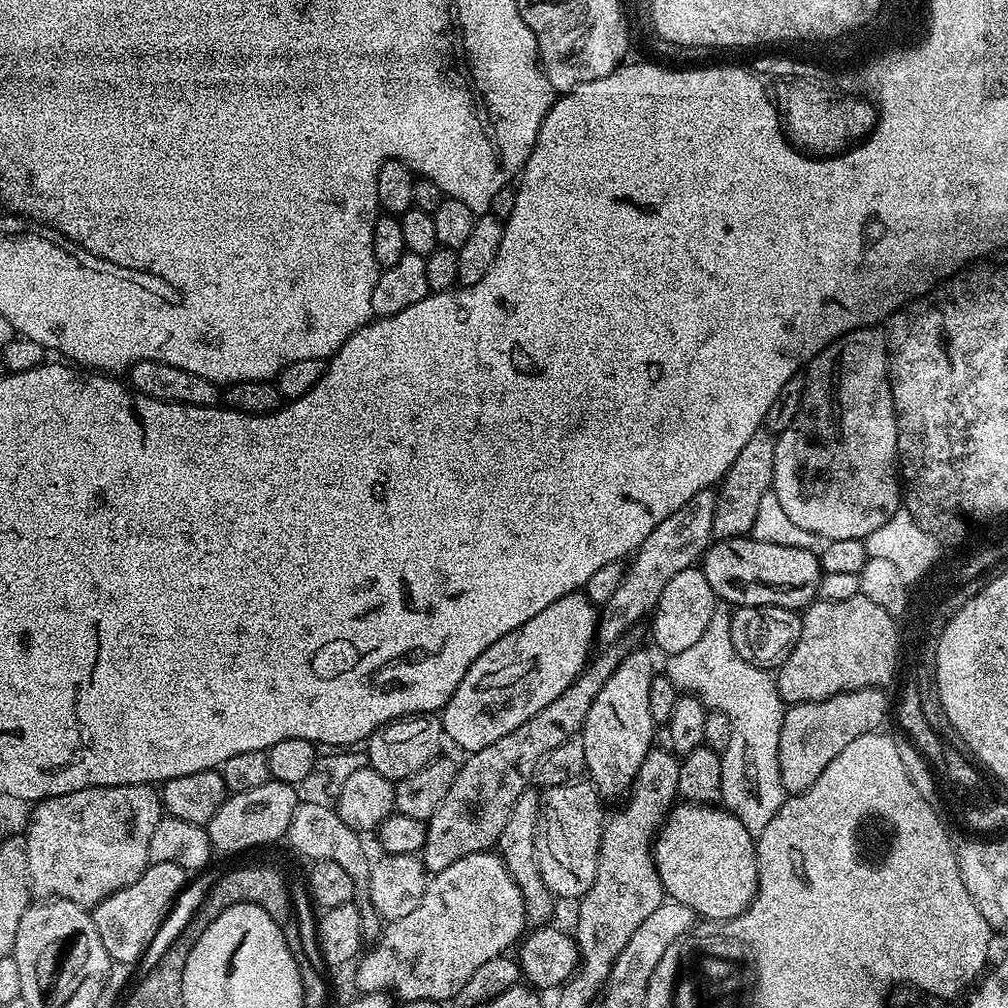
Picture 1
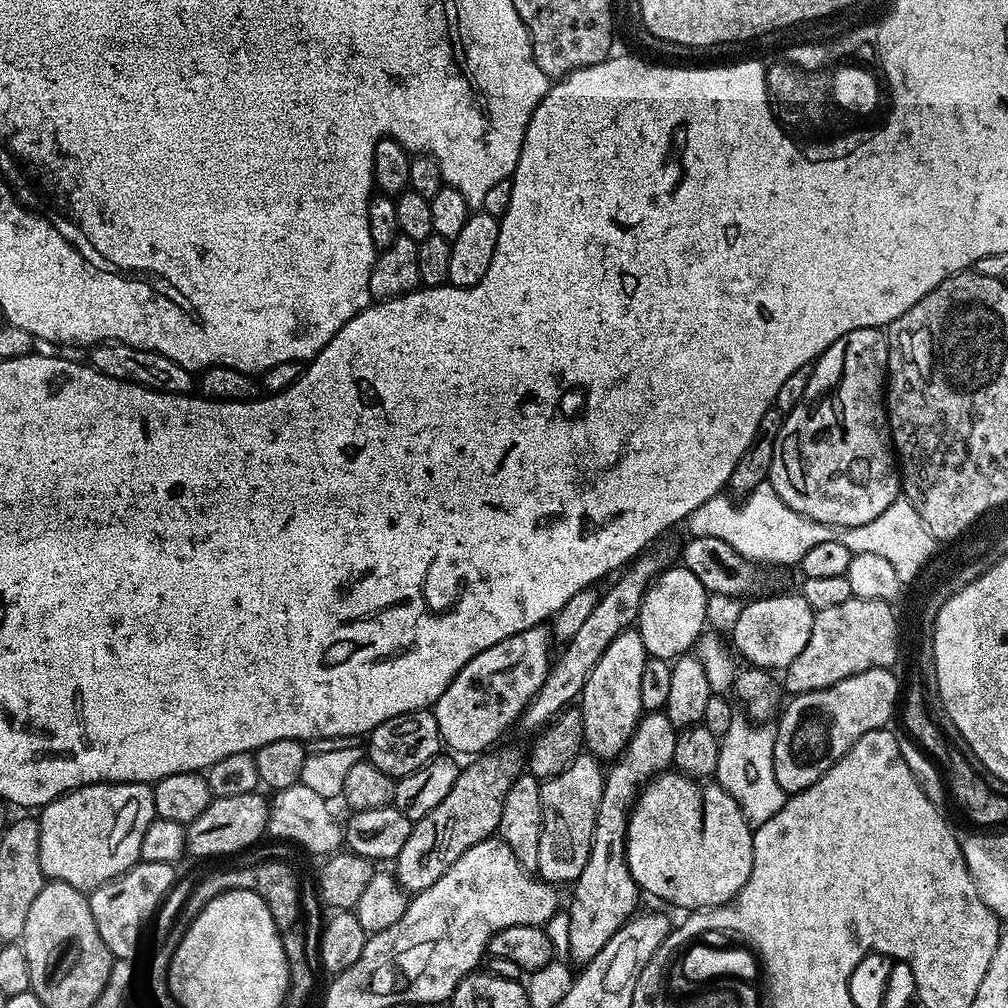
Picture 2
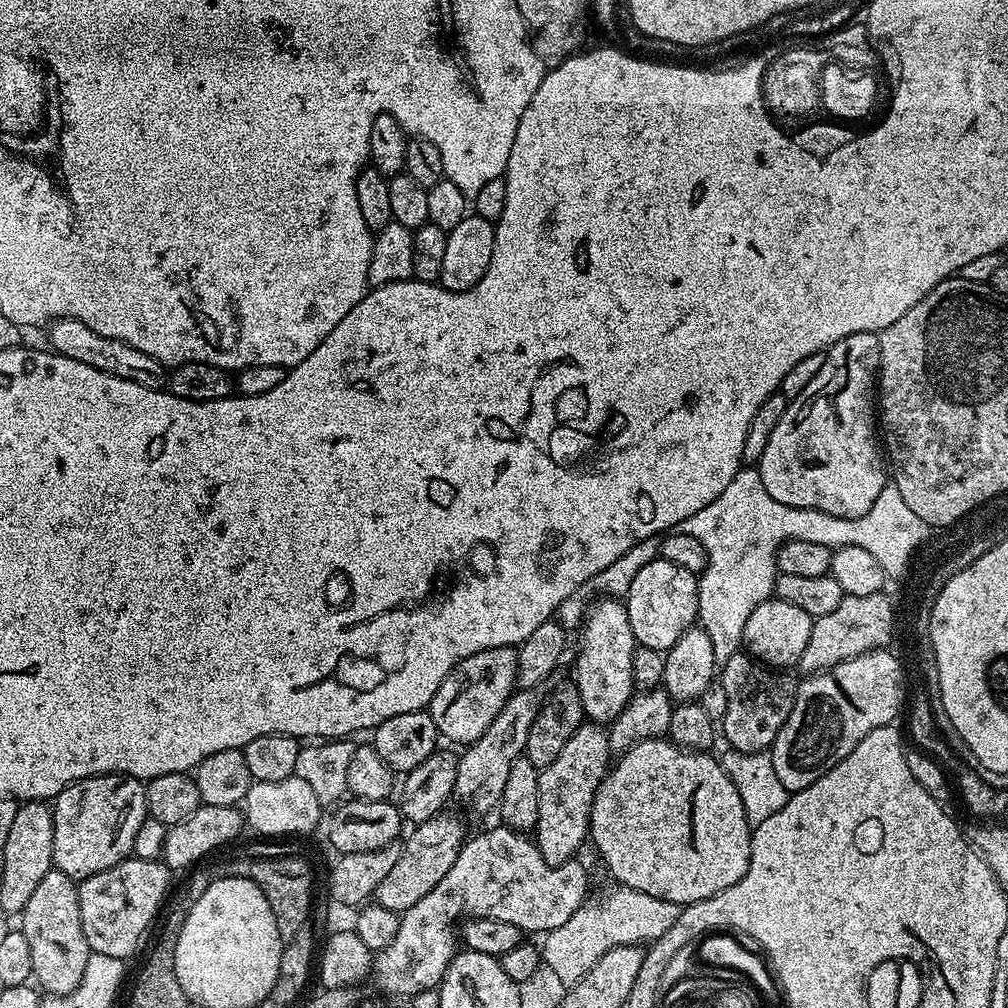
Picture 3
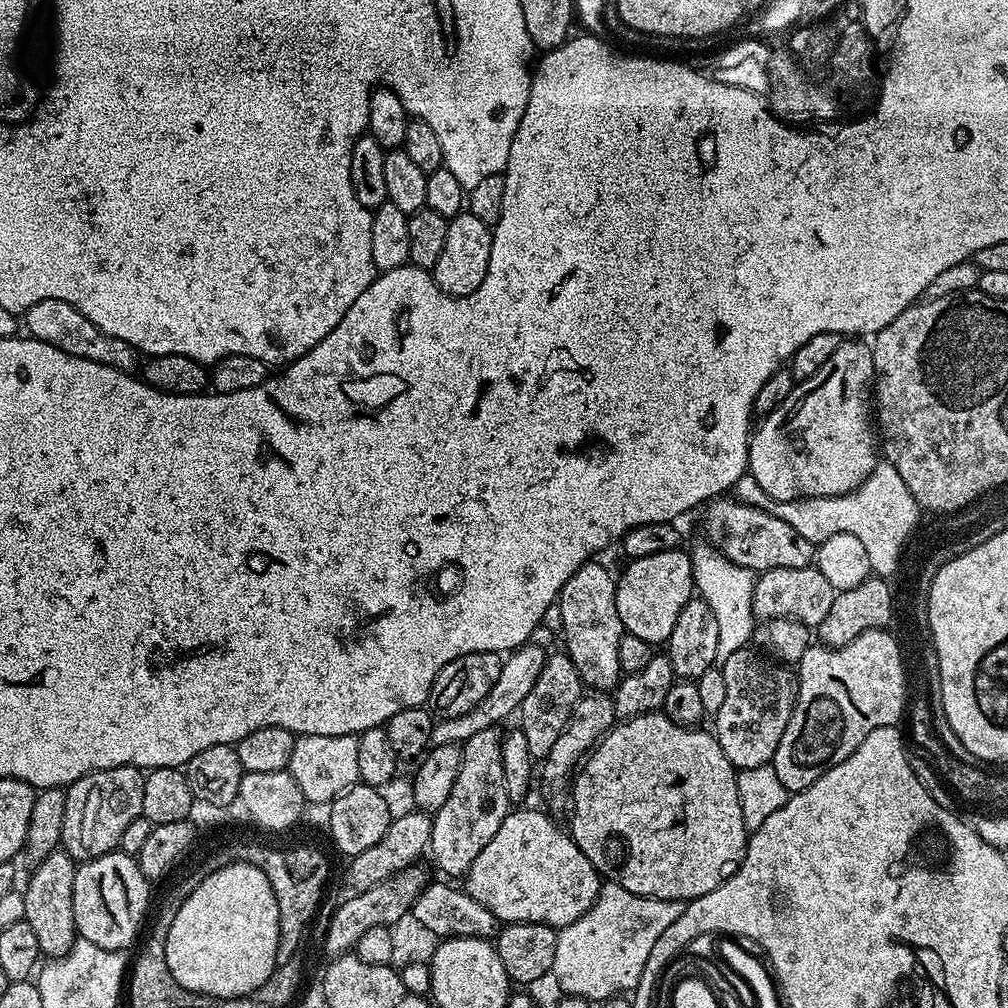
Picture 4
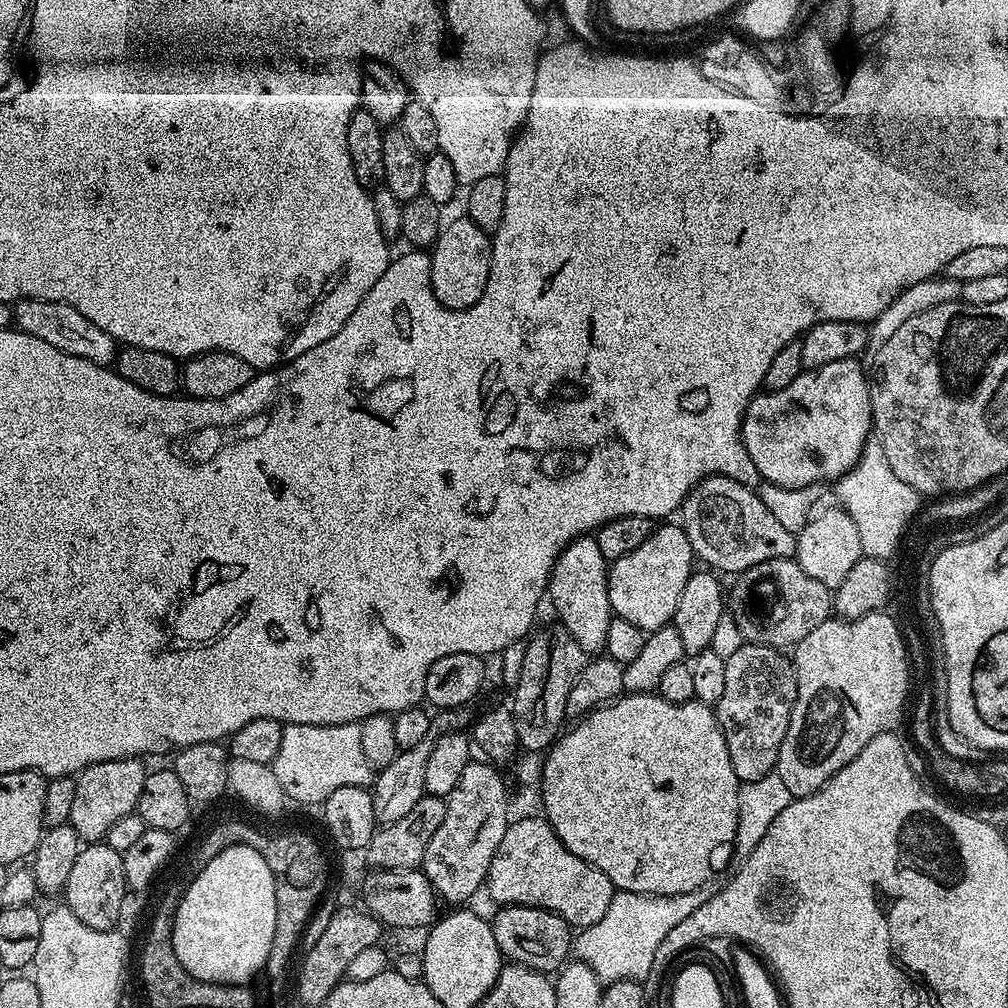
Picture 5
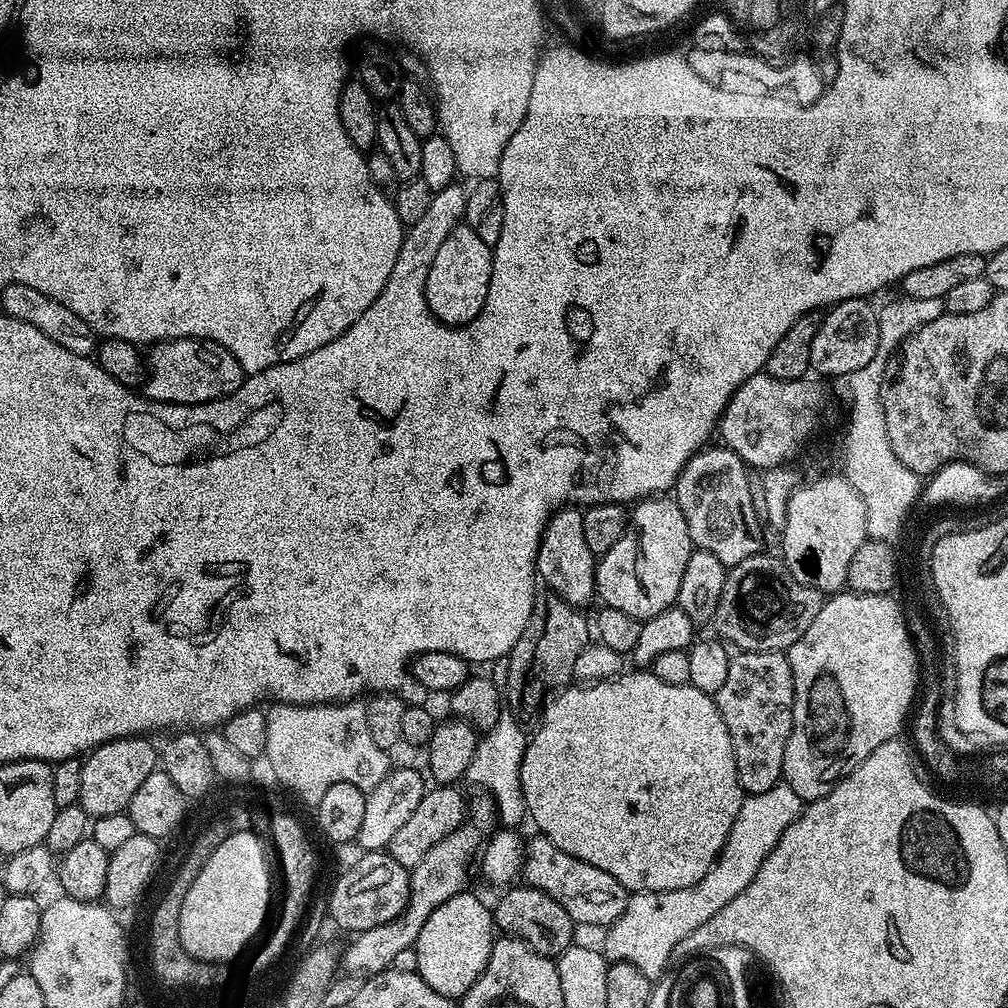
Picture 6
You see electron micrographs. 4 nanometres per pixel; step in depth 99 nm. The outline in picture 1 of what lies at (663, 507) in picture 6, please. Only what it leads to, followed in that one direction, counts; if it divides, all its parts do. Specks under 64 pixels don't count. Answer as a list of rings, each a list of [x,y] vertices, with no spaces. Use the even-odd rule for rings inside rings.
[[[693,566],[682,570],[682,574],[677,574],[669,582],[666,590],[662,590],[650,616],[652,640],[664,651],[665,657],[682,654],[682,650],[694,646],[694,642],[702,638],[706,626],[710,626],[710,614],[714,614],[716,603],[718,598],[710,582],[706,582],[706,574],[699,567]]]

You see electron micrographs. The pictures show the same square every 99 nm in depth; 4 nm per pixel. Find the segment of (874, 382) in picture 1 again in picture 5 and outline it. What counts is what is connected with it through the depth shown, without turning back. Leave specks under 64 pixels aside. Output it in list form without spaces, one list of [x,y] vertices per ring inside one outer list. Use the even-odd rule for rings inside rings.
[[[842,358],[838,362],[830,362],[821,368],[801,372],[798,378],[794,378],[794,382],[790,382],[790,386],[786,386],[782,390],[778,390],[777,392],[764,390],[752,397],[752,400],[748,403],[748,409],[744,412],[744,425],[740,428],[740,436],[744,439],[744,445],[750,454],[750,458],[754,458],[754,466],[758,466],[761,481],[777,484],[778,487],[784,488],[820,486],[823,480],[829,480],[829,482],[839,480],[841,476],[845,476],[860,461],[860,454],[864,449],[864,445],[868,443],[874,432],[870,376],[866,371],[865,365],[863,368],[859,364],[860,362],[856,358]]]

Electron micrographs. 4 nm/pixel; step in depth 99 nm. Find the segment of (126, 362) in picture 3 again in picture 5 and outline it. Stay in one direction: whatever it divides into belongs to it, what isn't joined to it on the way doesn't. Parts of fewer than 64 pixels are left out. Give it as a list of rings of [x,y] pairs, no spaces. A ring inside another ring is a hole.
[[[42,298],[17,300],[14,304],[14,324],[19,331],[34,338],[42,338],[42,342],[50,342],[50,346],[71,356],[86,358],[90,362],[105,366],[115,361],[118,351],[117,341],[113,340],[110,334],[106,334],[106,330],[98,330],[98,326],[94,326],[94,322],[86,318],[86,314],[78,314],[78,310],[74,310],[74,306],[66,302],[54,302]]]

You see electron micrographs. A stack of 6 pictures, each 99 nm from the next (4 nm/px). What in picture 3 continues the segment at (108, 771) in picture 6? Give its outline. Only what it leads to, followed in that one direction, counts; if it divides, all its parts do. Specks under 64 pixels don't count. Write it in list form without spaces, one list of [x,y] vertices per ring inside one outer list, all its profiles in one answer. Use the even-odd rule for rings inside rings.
[[[113,774],[91,776],[63,788],[52,804],[55,871],[79,882],[129,859],[138,826],[149,819],[145,787],[145,781]]]

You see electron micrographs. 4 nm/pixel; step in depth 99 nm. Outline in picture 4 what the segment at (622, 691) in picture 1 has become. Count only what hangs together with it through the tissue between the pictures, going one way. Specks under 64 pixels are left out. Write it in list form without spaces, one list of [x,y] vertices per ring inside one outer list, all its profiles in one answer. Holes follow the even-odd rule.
[[[589,562],[580,567],[573,576],[562,586],[558,597],[558,609],[560,608],[560,628],[564,631],[563,651],[574,662],[581,681],[588,684],[592,690],[612,690],[620,683],[621,671],[618,662],[618,642],[624,635],[624,627],[618,618],[618,606],[616,605],[617,577],[611,576],[602,565],[597,562]]]

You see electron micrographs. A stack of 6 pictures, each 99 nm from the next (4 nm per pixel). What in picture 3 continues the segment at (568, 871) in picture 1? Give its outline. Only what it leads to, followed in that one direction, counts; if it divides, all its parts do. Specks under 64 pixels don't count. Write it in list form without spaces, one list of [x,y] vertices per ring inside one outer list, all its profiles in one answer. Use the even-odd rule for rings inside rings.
[[[585,722],[578,730],[574,730],[574,734],[570,734],[570,742],[566,742],[566,746],[562,746],[558,758],[554,758],[554,762],[550,762],[550,766],[540,769],[538,822],[534,829],[534,839],[540,848],[542,858],[546,858],[548,864],[565,864],[567,860],[573,859],[577,855],[576,851],[589,839],[588,823],[592,813],[594,794],[608,773],[610,767],[608,756],[610,757],[610,749],[607,731],[595,722]]]

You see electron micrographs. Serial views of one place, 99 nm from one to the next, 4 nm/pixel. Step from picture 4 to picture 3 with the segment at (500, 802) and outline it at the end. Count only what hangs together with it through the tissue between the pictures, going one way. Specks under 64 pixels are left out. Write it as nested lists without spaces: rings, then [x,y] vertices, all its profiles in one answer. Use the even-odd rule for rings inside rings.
[[[521,687],[513,692],[512,697],[506,702],[506,706],[498,714],[498,718],[494,718],[494,722],[490,722],[490,730],[486,730],[486,734],[482,734],[482,738],[478,738],[473,744],[467,745],[459,753],[456,761],[458,774],[456,775],[454,796],[457,801],[460,799],[470,811],[488,812],[491,808],[492,811],[499,809],[502,790],[506,790],[506,777],[510,774],[510,766],[514,766],[516,759],[524,755],[526,738],[530,738],[530,726],[534,726],[534,718],[538,718],[540,705],[546,699],[545,693],[542,694],[540,692],[542,691],[539,687]]]

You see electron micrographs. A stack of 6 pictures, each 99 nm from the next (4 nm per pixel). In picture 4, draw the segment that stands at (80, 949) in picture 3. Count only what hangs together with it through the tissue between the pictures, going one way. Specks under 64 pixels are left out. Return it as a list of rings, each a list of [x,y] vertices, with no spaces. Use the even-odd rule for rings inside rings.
[[[57,850],[35,865],[28,885],[22,888],[25,900],[24,919],[30,922],[34,934],[38,936],[38,946],[45,957],[63,956],[77,939],[74,922],[74,874],[78,864],[67,852]]]

